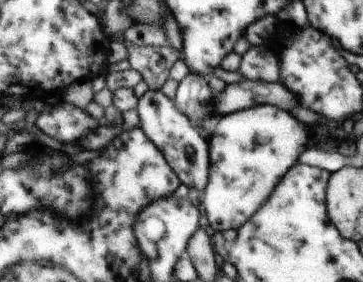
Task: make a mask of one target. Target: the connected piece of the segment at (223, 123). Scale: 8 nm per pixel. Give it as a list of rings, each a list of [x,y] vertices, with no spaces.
[[[260,105],[222,115],[212,133],[206,137],[208,147],[208,176],[205,191],[200,195],[203,213],[215,232],[225,227],[236,230],[244,225],[288,169],[295,165],[295,159],[307,143],[307,131],[291,117],[288,111],[281,111],[272,105]]]

